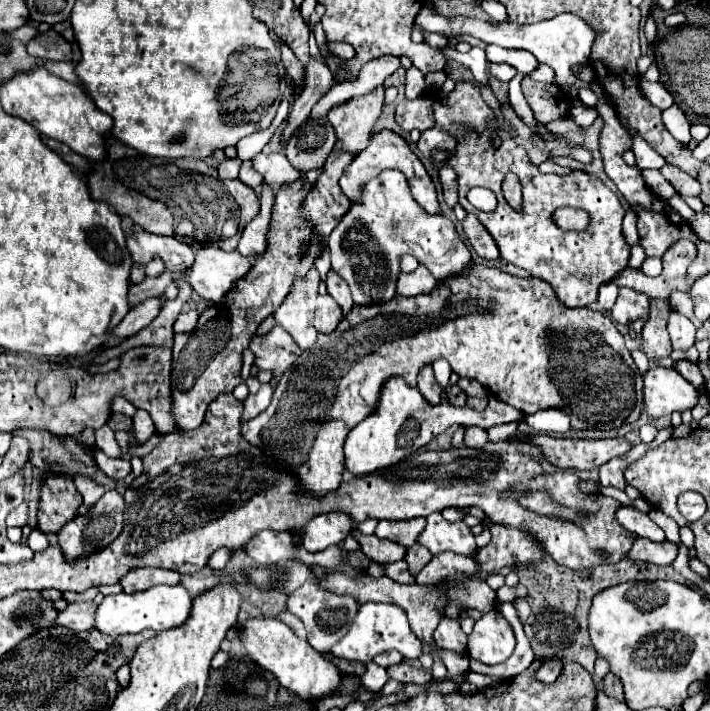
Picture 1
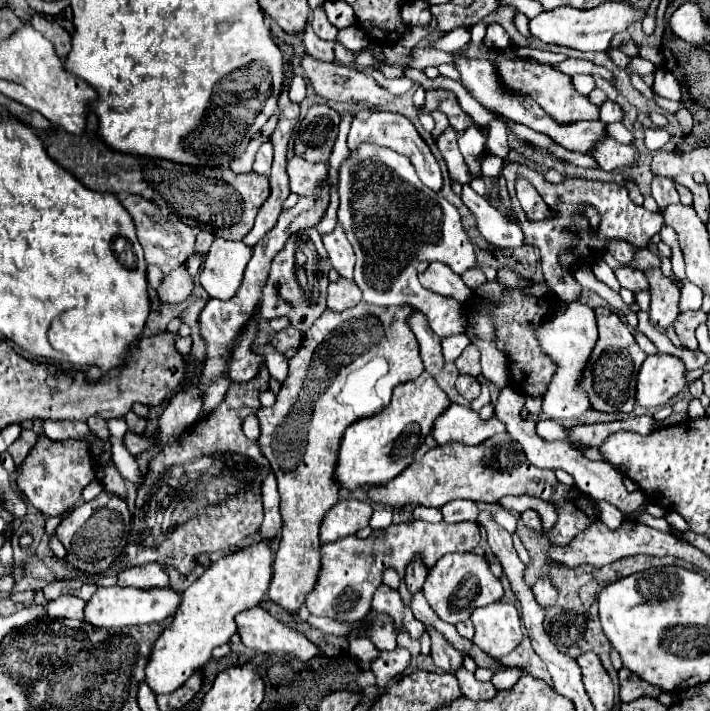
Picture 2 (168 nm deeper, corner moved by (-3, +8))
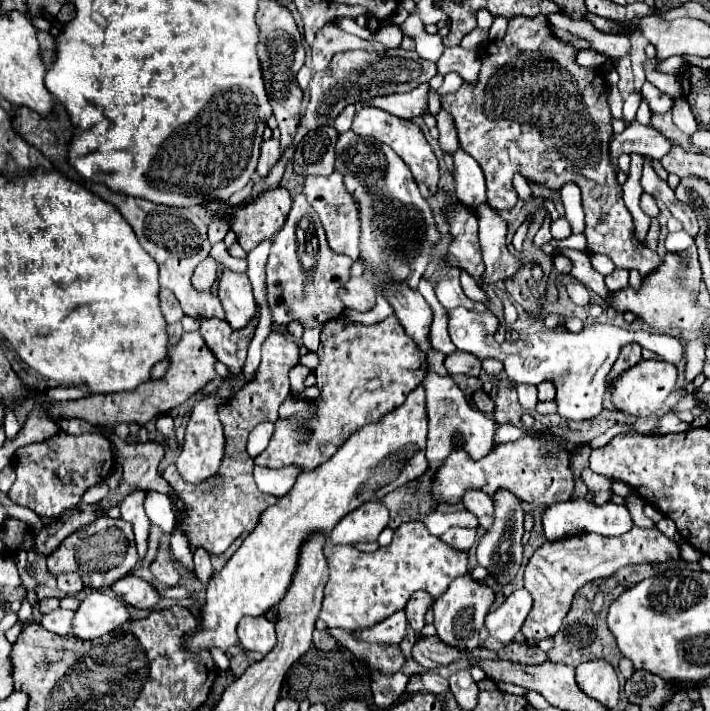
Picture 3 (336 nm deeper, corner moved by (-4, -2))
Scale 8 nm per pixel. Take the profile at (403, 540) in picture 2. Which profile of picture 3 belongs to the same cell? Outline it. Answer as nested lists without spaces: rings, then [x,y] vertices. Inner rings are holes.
[[[407,522],[394,531],[389,546],[381,546],[371,554],[359,552],[355,546],[333,546],[327,540],[325,558],[329,564],[329,582],[319,618],[327,628],[363,630],[403,610],[417,590],[427,590],[433,598],[441,596],[449,582],[467,572],[469,552],[447,546],[441,538],[429,534],[423,522]]]

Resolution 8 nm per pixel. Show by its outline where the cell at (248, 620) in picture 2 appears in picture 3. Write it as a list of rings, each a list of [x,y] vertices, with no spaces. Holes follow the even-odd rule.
[[[245,616],[237,626],[239,642],[245,650],[269,654],[276,645],[275,623],[265,616]]]

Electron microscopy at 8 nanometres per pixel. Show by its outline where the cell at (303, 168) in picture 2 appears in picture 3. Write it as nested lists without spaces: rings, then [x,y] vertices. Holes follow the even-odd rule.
[[[335,170],[329,176],[305,178],[301,192],[307,198],[307,202],[315,208],[315,212],[319,214],[319,220],[323,222],[323,228],[327,234],[327,244],[331,246],[331,250],[335,250],[337,254],[347,254],[351,260],[357,260],[357,256],[359,256],[359,248],[357,248],[359,216],[357,216],[357,206],[355,206],[353,198],[347,194],[347,190],[343,186],[343,176]]]

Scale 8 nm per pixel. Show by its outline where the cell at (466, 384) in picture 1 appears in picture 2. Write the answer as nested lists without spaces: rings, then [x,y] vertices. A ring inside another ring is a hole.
[[[470,344],[458,358],[456,358],[456,368],[460,370],[460,374],[470,374],[470,376],[478,376],[480,374],[480,350]]]

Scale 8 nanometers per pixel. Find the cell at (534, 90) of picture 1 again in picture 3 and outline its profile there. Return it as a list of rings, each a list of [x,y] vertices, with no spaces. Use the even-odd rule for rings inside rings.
[[[545,16],[535,18],[511,18],[503,40],[487,42],[479,50],[481,72],[475,86],[461,86],[453,94],[441,98],[441,108],[447,110],[457,126],[461,148],[471,154],[483,168],[487,180],[487,202],[491,208],[513,208],[517,192],[511,184],[513,174],[519,172],[527,180],[539,182],[547,188],[559,190],[565,182],[575,182],[583,194],[585,212],[585,238],[589,254],[605,254],[617,268],[639,270],[641,278],[659,268],[661,258],[635,238],[635,226],[629,210],[621,198],[621,184],[615,180],[617,168],[609,158],[609,136],[611,112],[607,106],[607,86],[597,70],[579,68],[575,64],[577,50],[569,44],[559,42],[547,24]]]

